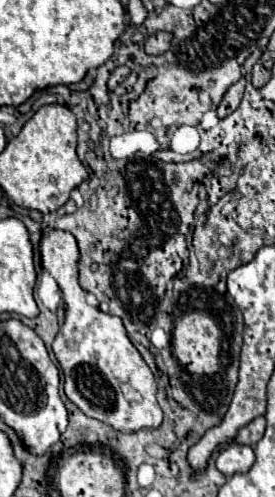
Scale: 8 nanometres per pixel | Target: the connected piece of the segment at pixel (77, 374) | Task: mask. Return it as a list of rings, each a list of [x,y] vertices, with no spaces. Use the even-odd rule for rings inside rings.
[[[51,231],[41,241],[43,269],[57,281],[65,299],[65,321],[53,341],[53,353],[63,369],[65,395],[87,417],[115,427],[121,433],[135,433],[145,427],[159,427],[163,411],[157,403],[157,381],[141,353],[129,341],[123,321],[87,303],[79,285],[79,247],[71,233]]]

